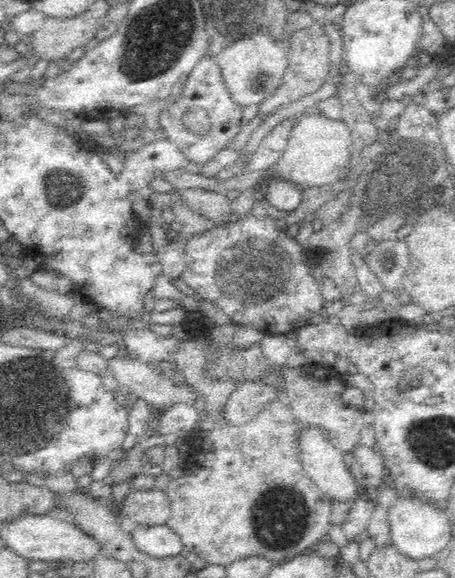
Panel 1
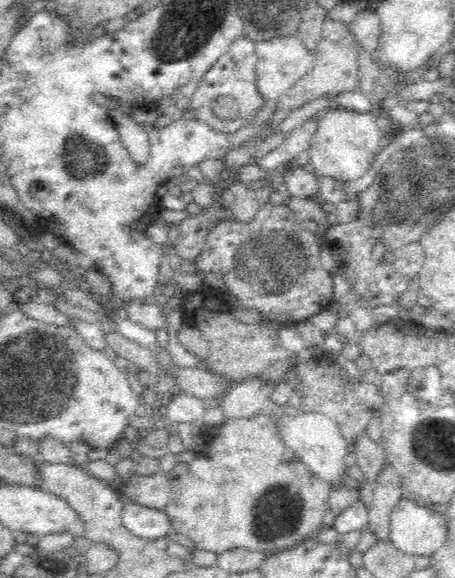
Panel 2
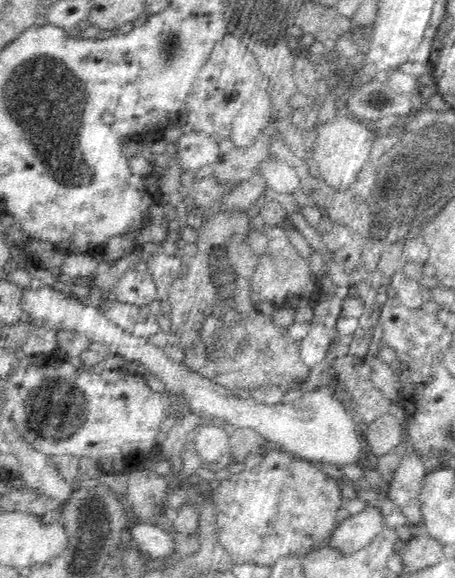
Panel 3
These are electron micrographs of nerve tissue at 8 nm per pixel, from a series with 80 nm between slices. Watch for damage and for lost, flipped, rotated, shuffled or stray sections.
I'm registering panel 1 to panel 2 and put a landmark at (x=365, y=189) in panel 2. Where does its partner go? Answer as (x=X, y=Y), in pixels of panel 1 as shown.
(x=341, y=193)

